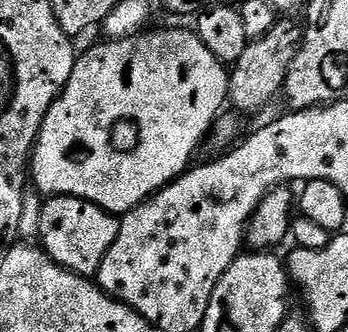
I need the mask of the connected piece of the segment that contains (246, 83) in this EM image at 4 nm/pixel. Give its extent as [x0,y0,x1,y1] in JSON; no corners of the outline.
[229,19,304,114]

